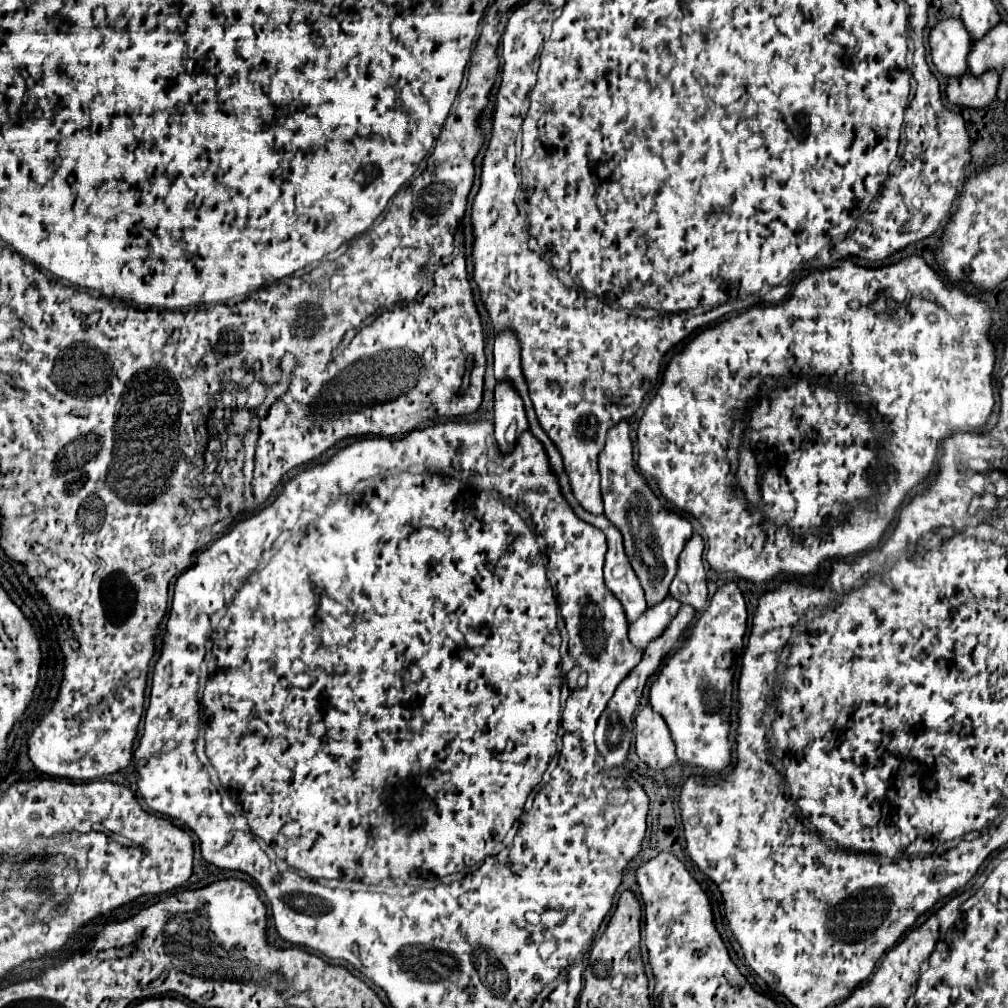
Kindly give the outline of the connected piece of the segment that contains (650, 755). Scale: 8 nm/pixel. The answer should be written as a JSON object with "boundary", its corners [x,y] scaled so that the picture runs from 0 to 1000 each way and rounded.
{"boundary":[[[645,698],[637,700],[631,710],[631,746],[637,756],[649,764],[659,764],[671,756],[665,724]]]}

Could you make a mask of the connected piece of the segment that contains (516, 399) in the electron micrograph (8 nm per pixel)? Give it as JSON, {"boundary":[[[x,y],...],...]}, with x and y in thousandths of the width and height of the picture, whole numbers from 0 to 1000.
{"boundary":[[[492,379],[490,385],[490,433],[494,437],[496,446],[502,450],[510,444],[514,433],[524,427],[524,417],[520,411],[520,401],[516,399],[516,391],[512,391],[512,387],[508,387],[508,379]]]}

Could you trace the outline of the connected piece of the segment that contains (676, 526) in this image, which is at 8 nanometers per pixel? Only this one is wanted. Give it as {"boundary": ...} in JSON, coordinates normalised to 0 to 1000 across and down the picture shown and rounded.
{"boundary":[[[621,417],[603,427],[601,440],[593,452],[593,464],[597,472],[599,510],[617,528],[621,550],[631,571],[637,577],[641,597],[649,601],[663,591],[663,581],[671,569],[673,552],[687,532],[687,520],[675,508],[667,508],[657,502],[655,494],[647,488],[641,474],[631,466],[627,454],[625,423]]]}

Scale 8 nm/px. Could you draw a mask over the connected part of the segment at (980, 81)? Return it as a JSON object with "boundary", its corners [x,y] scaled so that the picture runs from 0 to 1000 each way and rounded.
{"boundary":[[[980,69],[974,77],[964,77],[960,71],[956,77],[940,77],[938,95],[942,101],[962,105],[962,107],[978,107],[988,97],[990,89],[990,71]]]}

